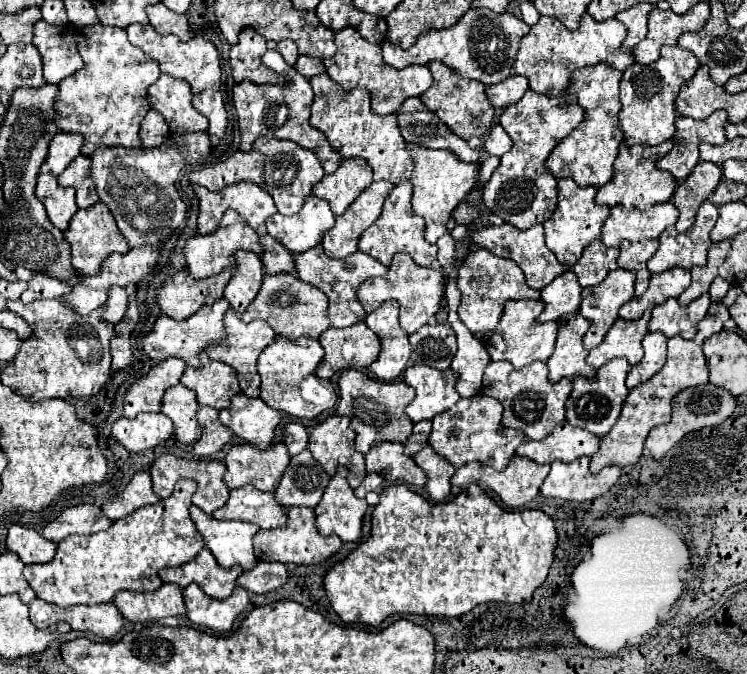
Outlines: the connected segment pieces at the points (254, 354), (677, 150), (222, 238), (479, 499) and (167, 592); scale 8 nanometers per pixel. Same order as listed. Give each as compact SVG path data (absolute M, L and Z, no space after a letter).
M228 310L226 318L224 318L224 324L226 324L226 332L228 332L228 340L224 344L218 344L214 348L208 348L206 354L212 358L212 360L218 360L218 362L224 362L228 366L232 366L236 372L238 372L238 378L240 378L240 388L246 396L260 396L260 374L256 370L256 360L260 356L260 352L270 346L276 338L276 332L272 328L268 328L268 324L264 324L264 320L256 320L256 322L242 322L236 318L236 314L232 310Z
M716 110L706 120L694 120L680 116L676 120L676 146L658 162L660 170L668 170L674 178L684 180L694 166L698 164L698 146L700 142L708 144L724 144L724 124L728 122L728 114L724 110Z
M228 210L222 218L222 224L218 228L216 234L212 236L194 236L186 242L186 248L184 248L184 254L186 254L186 262L188 262L188 272L196 278L208 278L224 268L236 268L236 260L234 260L234 254L238 250L252 250L256 254L262 254L264 248L260 244L260 234L248 226L248 222L236 212L236 210Z
M394 484L394 486L386 486L380 494L380 504L374 508L372 514L372 534L366 542L362 542L346 560L342 560L340 564L336 564L332 570L328 570L326 578L324 578L324 588L328 592L328 600L334 608L334 612L342 618L342 622L346 624L366 624L366 626L380 626L384 622L384 618L392 616L392 614L426 614L426 616L462 616L466 612L470 612L472 608L476 608L478 604L486 604L486 602L508 602L508 604L524 604L532 600L532 594L538 586L544 584L550 564L554 560L554 548L558 542L558 534L554 532L554 522L548 514L544 514L542 510L504 510L502 506L498 506L480 486L472 484L466 490L462 490L452 502L444 502L444 504L434 504L424 500L420 494L412 492L408 486L404 484Z
M162 584L154 592L118 592L114 598L122 616L134 624L158 624L168 616L182 616L186 612L182 588L176 584Z

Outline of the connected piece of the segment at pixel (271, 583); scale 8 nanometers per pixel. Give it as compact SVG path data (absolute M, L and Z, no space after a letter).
M258 562L252 570L244 572L238 580L238 586L254 592L254 594L266 594L270 590L280 588L288 580L288 570L284 564L268 564Z

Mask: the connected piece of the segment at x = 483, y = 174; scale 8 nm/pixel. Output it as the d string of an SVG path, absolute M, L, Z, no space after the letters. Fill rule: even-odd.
M488 156L482 164L480 164L480 172L478 172L478 182L486 182L490 176L492 176L492 172L494 172L494 168L498 166L498 156Z

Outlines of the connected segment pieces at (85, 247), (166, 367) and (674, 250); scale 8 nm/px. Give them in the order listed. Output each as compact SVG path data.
M96 202L94 206L86 208L86 210L78 210L72 220L68 230L64 232L64 236L70 240L72 244L72 266L82 274L82 276L94 276L100 272L100 264L114 252L118 254L126 254L130 250L126 238L120 234L114 216L110 214L108 206L102 202Z
M168 358L154 366L144 378L136 380L124 396L124 416L134 418L142 412L160 412L164 392L180 382L184 368L184 360Z
M706 200L706 202L702 202L702 206L700 206L700 210L698 210L696 222L692 224L692 228L688 228L686 234L676 232L676 228L666 228L666 230L660 234L660 246L658 246L656 254L648 260L648 270L650 270L652 274L660 274L660 272L666 272L666 270L672 270L672 268L692 270L694 266L704 266L704 264L706 264L708 248L710 248L710 244L712 244L710 232L712 232L712 228L714 228L716 220L718 220L718 206Z

